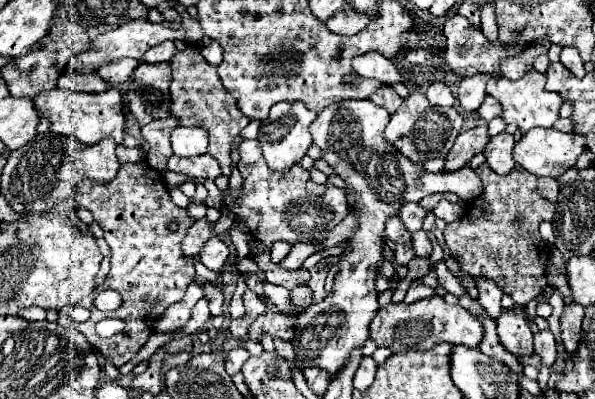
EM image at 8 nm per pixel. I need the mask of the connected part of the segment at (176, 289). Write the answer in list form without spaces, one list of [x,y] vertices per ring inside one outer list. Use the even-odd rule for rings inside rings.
[[[146,160],[142,162],[134,162],[134,164],[122,164],[120,170],[118,170],[118,176],[108,182],[108,184],[100,184],[96,180],[80,180],[78,186],[74,188],[70,200],[76,204],[76,206],[82,206],[86,210],[92,212],[94,220],[102,226],[104,230],[104,240],[108,242],[110,250],[112,250],[112,266],[110,266],[110,272],[104,280],[102,286],[98,286],[96,290],[104,290],[104,288],[112,288],[116,292],[120,292],[122,296],[122,306],[116,310],[116,312],[92,312],[92,316],[86,320],[86,322],[76,322],[72,320],[70,314],[62,314],[60,310],[60,318],[58,322],[66,322],[68,328],[74,328],[74,330],[80,330],[88,342],[94,346],[94,350],[98,350],[106,360],[110,360],[116,368],[124,366],[126,362],[130,362],[138,350],[144,346],[144,342],[148,340],[150,332],[154,332],[154,328],[124,328],[120,334],[114,334],[112,338],[100,338],[94,330],[94,324],[102,318],[120,318],[120,320],[144,320],[144,322],[154,322],[156,318],[160,318],[164,314],[164,310],[182,300],[184,294],[186,294],[186,288],[188,284],[194,280],[194,260],[192,258],[186,258],[182,248],[180,248],[180,240],[184,236],[184,228],[188,228],[188,224],[192,224],[194,220],[188,218],[186,210],[184,208],[178,208],[172,200],[170,200],[170,192],[166,188],[166,182],[162,178],[160,172],[154,170],[154,182],[152,182],[152,168],[148,166]],[[172,222],[178,222],[178,232],[172,232],[168,230],[168,224]]]

